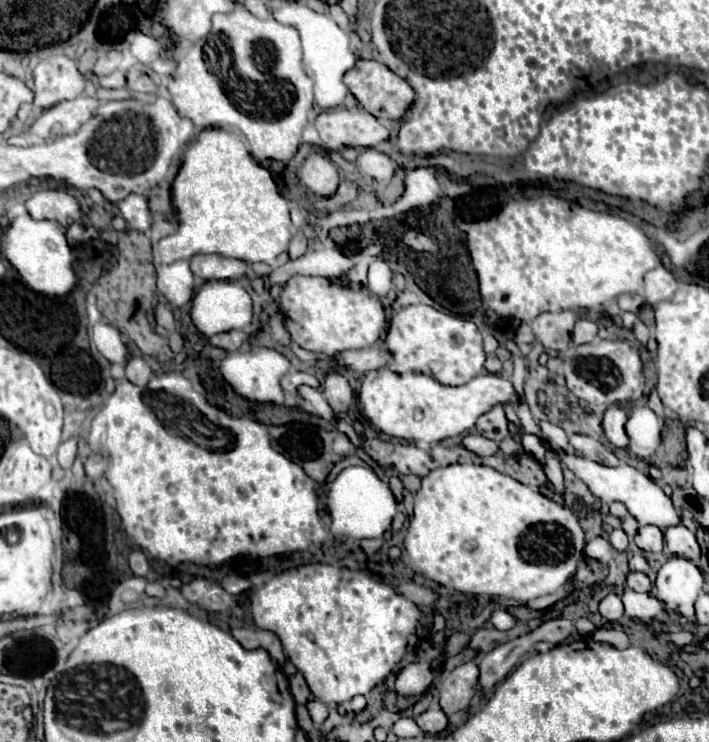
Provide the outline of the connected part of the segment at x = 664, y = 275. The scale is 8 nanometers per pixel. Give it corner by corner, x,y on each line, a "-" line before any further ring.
658,265
644,277
644,297
650,305
670,299
676,293
676,289
678,289
678,281
664,265

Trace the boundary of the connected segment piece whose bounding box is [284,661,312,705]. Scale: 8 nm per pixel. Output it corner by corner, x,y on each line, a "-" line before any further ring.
288,661
288,663
284,665
284,675
288,677
290,693
292,693
292,697
296,699
296,703
306,705
306,703
312,699
312,693
310,693
310,689
308,689
302,673
298,673
298,669
294,669
294,665

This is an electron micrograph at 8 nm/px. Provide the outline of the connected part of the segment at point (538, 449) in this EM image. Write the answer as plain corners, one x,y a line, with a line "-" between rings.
524,435
522,437
522,447
524,447
524,451
528,453
528,455
532,455
532,457
536,457
538,461
542,461
546,455
548,455
548,451
546,451
546,447
542,445
542,441
536,437
536,435

